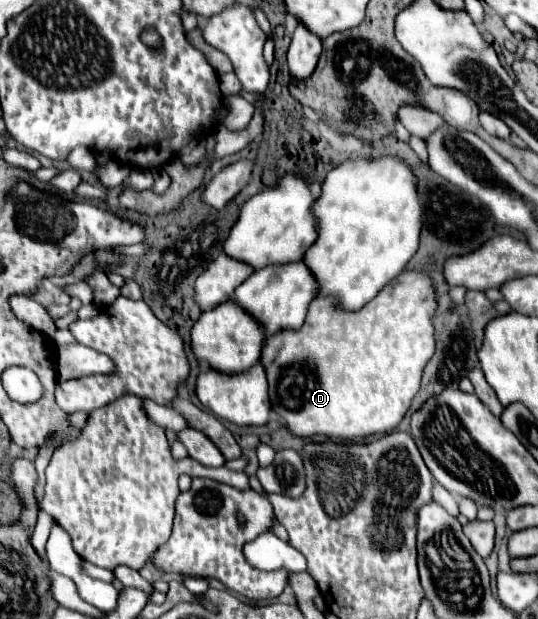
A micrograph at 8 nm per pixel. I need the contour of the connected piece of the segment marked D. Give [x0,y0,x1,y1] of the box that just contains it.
[261,270,437,440]

